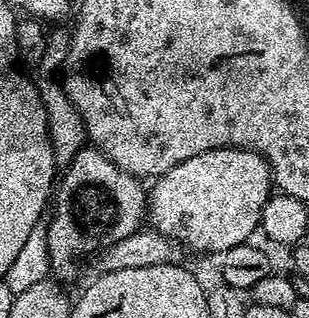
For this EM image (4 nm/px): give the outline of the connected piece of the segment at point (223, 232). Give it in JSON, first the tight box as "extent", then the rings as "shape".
{"extent":[145,150,273,256],"shape":[[[210,150],[201,156],[193,156],[173,168],[169,172],[158,175],[154,179],[155,187],[149,190],[145,198],[145,210],[151,216],[150,229],[180,247],[188,246],[191,250],[208,250],[214,256],[223,251],[239,246],[248,241],[259,229],[261,208],[265,208],[269,195],[273,190],[271,171],[263,155],[252,150]]]}

